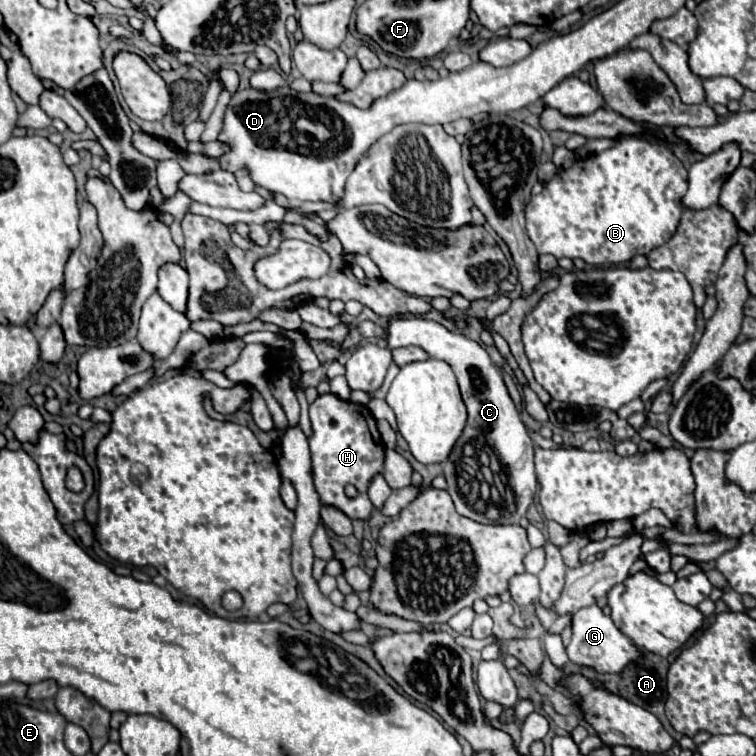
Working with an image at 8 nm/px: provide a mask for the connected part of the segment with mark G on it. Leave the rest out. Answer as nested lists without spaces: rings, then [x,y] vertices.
[[[591,605],[573,613],[573,637],[567,645],[567,655],[571,663],[589,665],[597,673],[623,673],[631,661],[639,661],[639,657],[643,657],[643,649],[639,649],[629,637],[623,637],[619,627],[601,611],[601,607]]]

